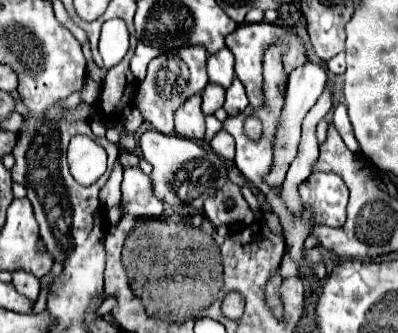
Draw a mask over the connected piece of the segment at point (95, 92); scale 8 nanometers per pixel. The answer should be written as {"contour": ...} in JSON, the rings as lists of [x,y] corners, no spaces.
{"contour":[[[87,79],[85,85],[83,85],[83,101],[87,105],[95,105],[97,99],[99,99],[99,85],[93,81],[93,79]]]}

